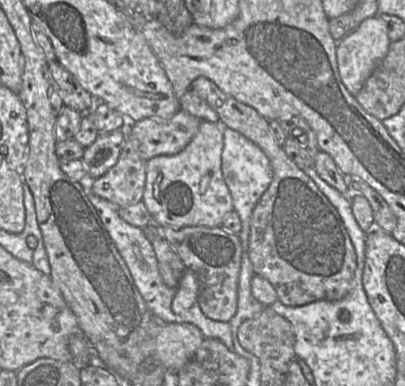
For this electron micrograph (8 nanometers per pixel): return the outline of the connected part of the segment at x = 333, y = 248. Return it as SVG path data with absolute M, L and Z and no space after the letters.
M205 77L196 78L189 91L207 102L218 115L220 123L244 135L270 160L273 178L252 211L248 244L244 251L254 274L268 280L278 300L286 306L344 298L353 286L357 254L337 209L315 182L286 155L275 140L268 119L221 91Z

